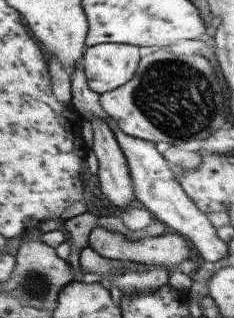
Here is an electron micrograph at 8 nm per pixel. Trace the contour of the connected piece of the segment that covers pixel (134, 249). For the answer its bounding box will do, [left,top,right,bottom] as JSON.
[88,226,192,291]

